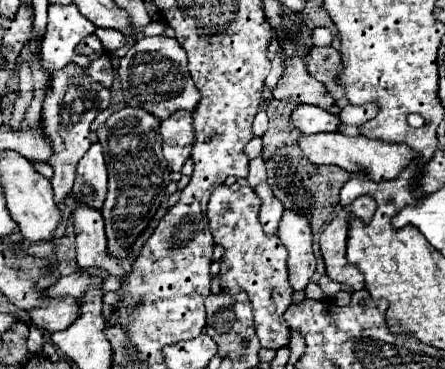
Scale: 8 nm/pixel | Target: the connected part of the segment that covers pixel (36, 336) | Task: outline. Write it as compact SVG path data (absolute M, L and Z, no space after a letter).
M30 325L30 335L27 339L27 348L30 349L30 353L40 353L43 349L44 337L42 331L34 325Z

